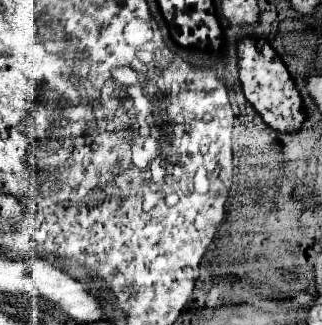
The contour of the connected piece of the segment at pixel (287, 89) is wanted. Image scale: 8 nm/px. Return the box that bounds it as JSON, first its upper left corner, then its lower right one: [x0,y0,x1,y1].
[237,37,305,133]

